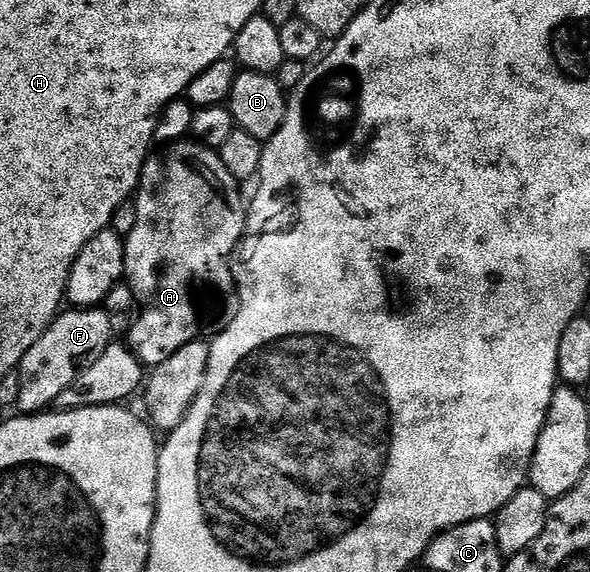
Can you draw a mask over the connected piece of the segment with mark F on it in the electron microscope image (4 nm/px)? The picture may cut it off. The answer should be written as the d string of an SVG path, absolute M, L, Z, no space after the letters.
M103 307L61 311L42 338L38 338L22 358L18 369L22 390L18 390L16 408L24 414L35 414L55 405L58 394L62 394L62 390L66 390L80 371L94 362L94 358L98 358L113 340L110 318Z

